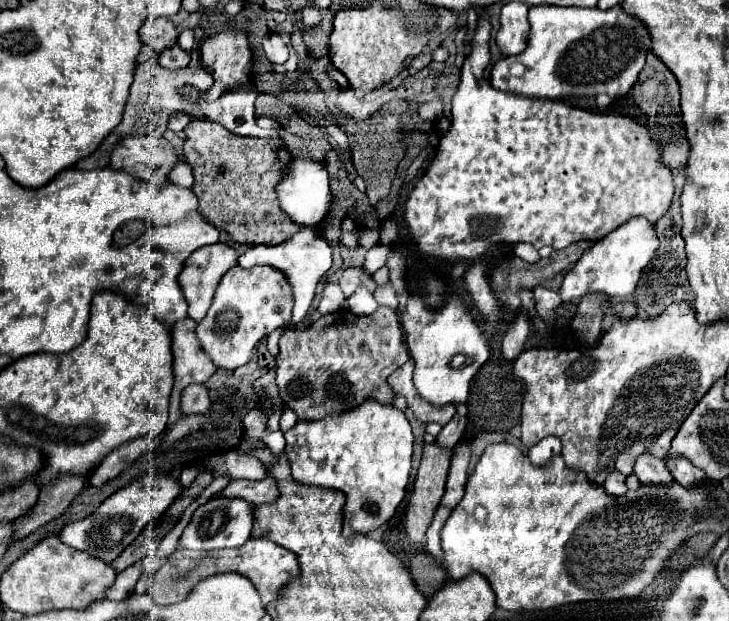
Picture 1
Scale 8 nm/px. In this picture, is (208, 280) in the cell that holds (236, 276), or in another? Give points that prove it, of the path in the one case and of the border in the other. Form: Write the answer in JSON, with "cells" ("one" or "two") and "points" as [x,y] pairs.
{"cells":"two","points":[[198,324],[205,318],[207,311],[210,309],[215,291],[223,275],[237,264]]}

